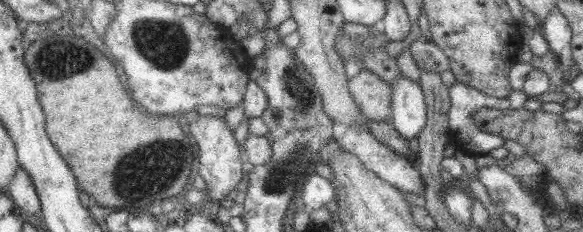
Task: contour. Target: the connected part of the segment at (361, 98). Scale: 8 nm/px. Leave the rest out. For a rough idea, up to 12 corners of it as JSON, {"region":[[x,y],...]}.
{"region":[[368,70],[347,81],[369,121],[389,121],[392,88]]}

